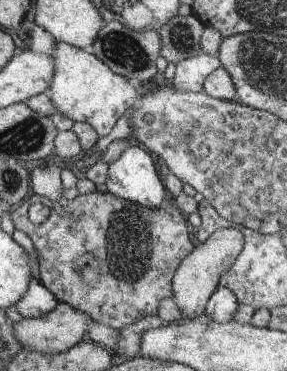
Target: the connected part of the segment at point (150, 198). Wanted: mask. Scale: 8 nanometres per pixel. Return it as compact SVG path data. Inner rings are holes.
M132 143L116 161L108 164L105 185L117 198L136 202L146 208L158 208L164 199L149 153Z

